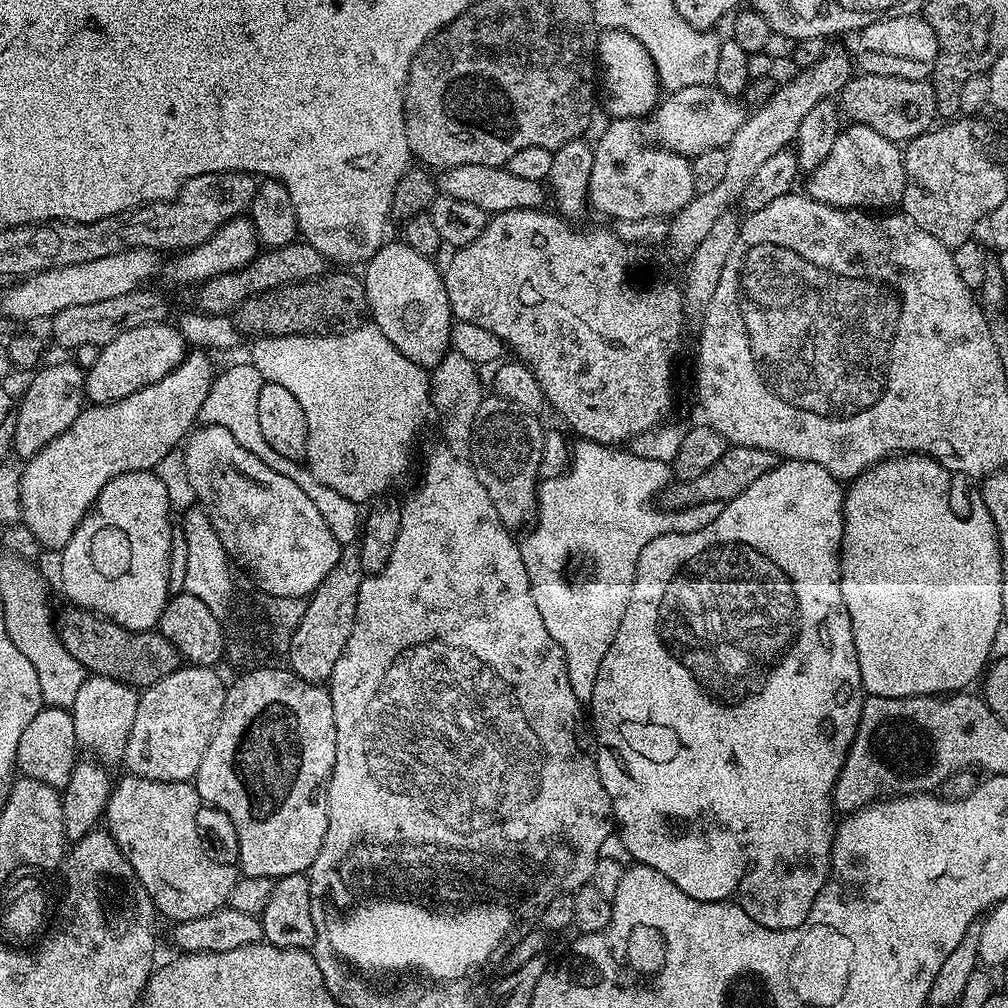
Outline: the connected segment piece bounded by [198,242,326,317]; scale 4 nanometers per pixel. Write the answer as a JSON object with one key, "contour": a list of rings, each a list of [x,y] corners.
{"contour":[[[293,242],[281,248],[269,248],[263,254],[257,254],[245,268],[215,276],[199,285],[199,311],[221,317],[227,314],[226,312],[235,313],[236,308],[252,296],[281,288],[283,284],[302,284],[305,280],[314,280],[325,275],[324,266],[325,257],[307,242]]]}

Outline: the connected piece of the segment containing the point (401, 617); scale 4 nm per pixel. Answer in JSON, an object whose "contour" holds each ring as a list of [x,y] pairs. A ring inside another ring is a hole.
{"contour":[[[438,446],[438,448],[436,448],[436,449],[434,449],[434,450],[433,450],[433,452],[432,452],[432,453],[430,453],[430,454],[429,454],[429,456],[428,456],[428,457],[426,457],[426,458],[425,458],[425,460],[424,460],[424,477],[422,477],[422,478],[421,478],[421,480],[420,480],[420,485],[418,485],[418,486],[417,486],[417,488],[416,488],[416,493],[414,493],[414,494],[413,494],[413,496],[412,496],[412,497],[410,497],[410,498],[409,498],[409,500],[408,500],[408,501],[406,501],[406,502],[405,502],[405,501],[403,501],[403,504],[402,504],[402,507],[401,507],[401,509],[400,509],[400,529],[399,529],[399,530],[398,530],[398,542],[394,542],[394,551],[392,551],[392,552],[391,552],[391,554],[390,554],[390,562],[386,562],[386,570],[382,570],[382,571],[381,571],[381,572],[374,572],[374,573],[371,573],[371,574],[368,574],[368,575],[365,575],[365,578],[364,578],[364,581],[363,581],[363,582],[362,582],[362,586],[361,586],[361,587],[360,587],[360,589],[359,589],[359,590],[358,590],[358,606],[357,606],[357,607],[356,607],[356,625],[355,625],[355,626],[354,626],[354,630],[353,630],[353,631],[352,631],[352,633],[351,633],[351,634],[350,634],[350,638],[349,638],[349,639],[348,639],[348,641],[347,641],[347,642],[346,642],[346,646],[345,646],[345,647],[344,647],[344,649],[343,649],[343,650],[342,650],[342,658],[338,658],[338,666],[334,666],[334,670],[333,670],[333,671],[332,671],[332,678],[331,678],[331,681],[330,681],[330,691],[331,691],[331,694],[332,694],[332,701],[333,701],[333,702],[334,702],[334,726],[335,726],[335,727],[336,727],[336,757],[335,757],[335,758],[334,758],[334,770],[333,770],[333,771],[332,771],[332,777],[331,777],[331,778],[330,778],[330,782],[329,782],[329,783],[328,783],[328,825],[327,825],[327,826],[326,826],[326,838],[325,838],[325,839],[324,839],[324,841],[323,841],[323,842],[322,842],[322,850],[318,850],[318,856],[319,856],[319,857],[320,857],[320,860],[317,860],[317,858],[314,858],[314,862],[313,862],[313,863],[312,863],[312,864],[320,864],[320,865],[321,865],[321,866],[322,866],[322,868],[323,868],[323,869],[324,869],[324,884],[320,884],[320,893],[319,893],[319,894],[317,894],[317,896],[315,896],[315,897],[314,897],[314,911],[315,911],[315,914],[316,914],[316,935],[317,935],[317,937],[318,937],[318,938],[319,938],[319,939],[320,939],[320,940],[321,940],[321,941],[322,941],[322,942],[323,942],[323,943],[325,943],[325,944],[329,944],[329,945],[330,945],[330,946],[332,946],[332,945],[333,945],[333,944],[334,944],[334,940],[332,940],[332,932],[334,932],[334,930],[336,930],[336,926],[346,926],[346,924],[348,924],[348,920],[352,920],[352,918],[356,918],[356,916],[360,916],[360,914],[364,914],[364,912],[366,912],[366,910],[372,910],[372,908],[378,908],[378,906],[384,906],[384,974],[394,974],[394,972],[408,972],[408,971],[410,971],[410,970],[411,970],[411,968],[417,968],[417,970],[418,970],[418,971],[420,971],[420,972],[425,972],[425,974],[426,974],[426,975],[428,975],[428,976],[432,976],[432,977],[428,977],[428,978],[431,978],[431,979],[432,979],[432,980],[433,980],[433,981],[436,981],[436,982],[447,982],[447,981],[449,981],[449,980],[463,980],[463,979],[465,979],[465,978],[468,978],[468,977],[471,977],[471,975],[470,975],[470,974],[471,974],[471,972],[472,972],[472,971],[474,971],[474,970],[475,970],[475,968],[476,968],[476,967],[478,967],[478,966],[479,966],[479,964],[484,964],[484,963],[486,963],[486,962],[487,962],[487,960],[488,960],[488,959],[490,959],[490,958],[491,958],[491,956],[492,956],[492,955],[494,955],[494,954],[495,954],[495,952],[496,952],[496,947],[498,947],[498,946],[499,946],[499,944],[500,944],[500,943],[502,943],[502,942],[503,942],[503,941],[504,941],[504,940],[505,940],[505,939],[506,939],[506,938],[507,938],[507,936],[508,936],[508,934],[509,934],[509,933],[510,933],[510,932],[511,932],[511,931],[512,931],[512,930],[513,930],[513,928],[514,928],[514,926],[515,926],[515,925],[516,925],[516,924],[518,924],[518,923],[520,923],[520,922],[521,922],[521,921],[522,921],[522,920],[524,920],[524,919],[526,919],[526,918],[527,918],[527,916],[528,916],[528,914],[532,914],[532,913],[533,913],[533,915],[535,915],[535,914],[536,914],[536,913],[537,913],[537,912],[538,912],[538,911],[539,911],[539,908],[540,908],[540,905],[543,905],[543,904],[544,904],[544,903],[545,903],[545,902],[546,902],[546,901],[547,901],[547,900],[549,900],[549,899],[552,899],[552,898],[554,898],[554,897],[556,897],[556,896],[559,896],[559,895],[561,895],[561,894],[562,894],[562,893],[563,893],[563,892],[564,892],[564,891],[565,891],[565,890],[577,890],[577,889],[579,889],[579,888],[581,888],[581,887],[583,887],[583,886],[584,886],[584,885],[587,885],[587,884],[588,884],[588,883],[589,883],[589,881],[591,881],[591,878],[592,878],[592,875],[593,875],[593,874],[594,874],[594,866],[595,866],[595,865],[596,865],[596,863],[598,863],[598,862],[599,862],[599,861],[600,861],[600,847],[601,847],[601,846],[602,846],[602,842],[606,842],[606,838],[607,838],[607,837],[608,837],[608,836],[611,836],[611,835],[613,835],[613,832],[614,832],[614,817],[613,817],[613,815],[612,815],[612,803],[611,803],[611,802],[610,802],[610,798],[609,798],[609,797],[608,797],[608,795],[607,795],[607,794],[606,794],[606,790],[605,790],[605,789],[604,789],[604,787],[603,787],[603,786],[602,786],[602,778],[601,778],[601,777],[600,777],[600,775],[599,775],[599,774],[598,774],[598,770],[597,770],[597,769],[596,769],[596,761],[595,761],[595,759],[593,759],[593,757],[592,757],[592,756],[591,756],[591,755],[589,755],[589,753],[588,753],[588,752],[587,752],[587,751],[584,751],[584,750],[582,750],[582,749],[579,749],[579,748],[578,748],[578,745],[577,745],[577,741],[578,741],[578,738],[577,738],[577,733],[578,733],[578,727],[576,727],[576,715],[578,715],[578,714],[579,714],[579,712],[580,712],[580,708],[582,708],[582,704],[581,704],[581,701],[579,701],[579,700],[577,700],[577,698],[576,698],[576,695],[575,695],[575,694],[574,694],[574,690],[570,690],[570,682],[569,682],[569,681],[568,681],[568,671],[567,671],[567,670],[566,670],[566,658],[565,658],[565,657],[564,657],[564,651],[563,651],[563,650],[562,650],[562,646],[558,646],[558,642],[554,642],[554,638],[553,638],[553,637],[552,637],[552,635],[551,635],[551,634],[550,634],[550,630],[546,630],[546,622],[542,622],[542,614],[538,614],[538,602],[534,602],[534,594],[533,594],[533,593],[532,593],[532,587],[531,587],[531,586],[530,586],[530,578],[529,578],[529,577],[528,577],[528,575],[527,575],[527,574],[526,574],[526,566],[525,566],[525,565],[524,565],[524,563],[523,563],[523,562],[522,562],[522,554],[521,554],[521,553],[520,553],[520,546],[519,546],[519,543],[518,543],[518,540],[517,540],[517,537],[515,537],[515,538],[514,538],[514,537],[512,537],[512,536],[515,536],[515,535],[513,535],[513,533],[512,533],[512,532],[511,532],[511,531],[510,531],[510,530],[509,530],[509,528],[508,528],[508,527],[506,527],[506,525],[504,525],[504,523],[503,523],[503,522],[502,522],[502,518],[498,518],[498,510],[494,510],[494,502],[490,502],[490,494],[486,494],[486,486],[482,486],[482,482],[478,482],[478,474],[477,474],[477,473],[476,473],[476,472],[475,472],[475,470],[474,470],[474,469],[473,469],[473,468],[472,468],[472,466],[471,466],[471,463],[469,463],[469,461],[462,461],[462,460],[461,460],[461,459],[457,459],[457,458],[454,458],[454,456],[453,456],[453,455],[452,455],[452,453],[451,453],[451,452],[450,452],[450,450],[449,450],[449,449],[448,449],[448,448],[446,448],[446,447],[445,447],[445,446]],[[360,836],[376,836],[376,840],[384,840],[384,858],[382,858],[382,856],[376,856],[376,858],[374,858],[374,854],[372,854],[372,860],[370,860],[370,854],[368,854],[368,852],[366,852],[366,850],[364,850],[364,852],[356,852],[356,850],[352,850],[352,852],[350,852],[350,854],[346,854],[346,856],[344,856],[344,858],[342,858],[342,860],[336,860],[336,856],[340,856],[340,852],[344,852],[344,848],[348,848],[348,844],[352,844],[352,840],[360,840]]]}

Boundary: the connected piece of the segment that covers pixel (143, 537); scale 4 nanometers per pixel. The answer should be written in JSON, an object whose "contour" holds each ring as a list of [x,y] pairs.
{"contour":[[[155,471],[127,472],[102,486],[92,509],[82,518],[74,530],[70,542],[60,552],[62,558],[62,582],[60,588],[77,608],[94,612],[97,616],[112,620],[131,632],[155,629],[162,610],[170,599],[170,534],[174,527],[173,513],[168,507],[166,486]]]}

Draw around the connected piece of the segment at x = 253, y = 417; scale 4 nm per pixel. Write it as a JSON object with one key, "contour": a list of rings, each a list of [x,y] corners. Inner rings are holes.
{"contour":[[[252,363],[230,365],[221,376],[219,373],[213,379],[210,394],[206,396],[206,402],[202,402],[199,423],[222,426],[230,430],[230,434],[234,434],[234,439],[242,442],[246,450],[262,458],[262,462],[266,462],[270,470],[278,470],[278,474],[286,474],[286,478],[297,480],[306,475],[305,465],[290,458],[282,458],[282,454],[278,454],[278,450],[270,450],[270,442],[262,438],[262,426],[258,422],[258,393],[262,391],[264,383],[266,381],[262,378],[262,374],[258,374]]]}

